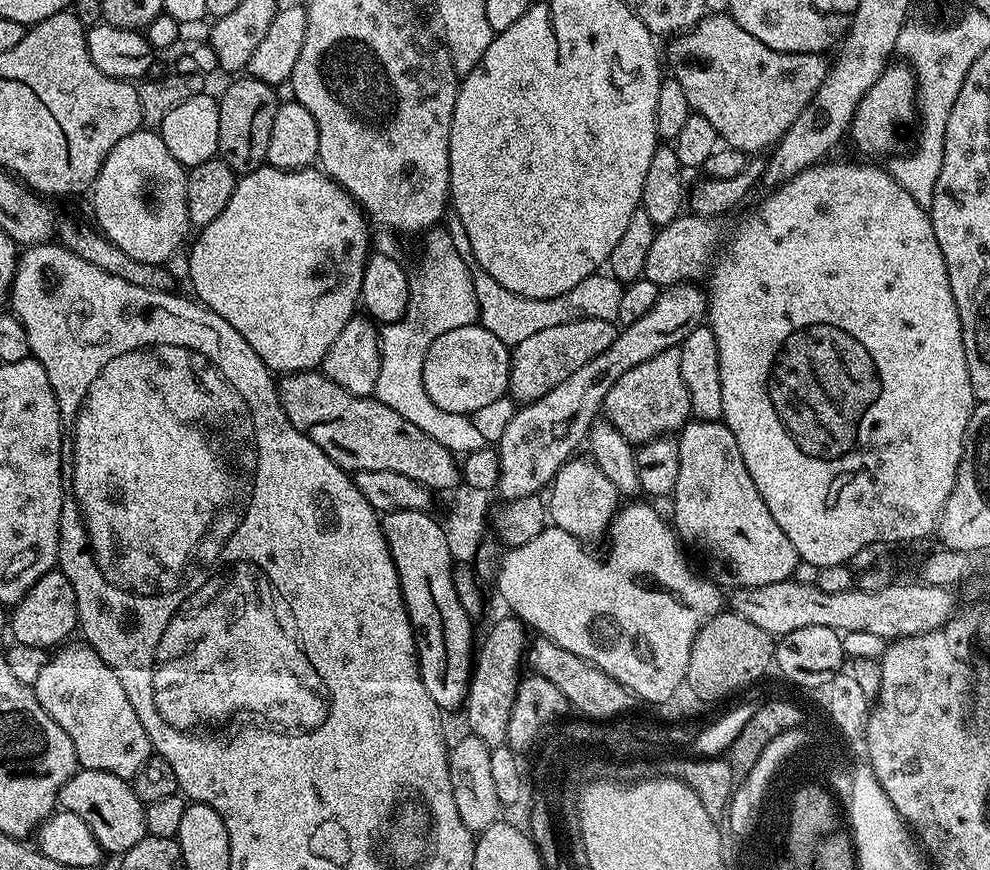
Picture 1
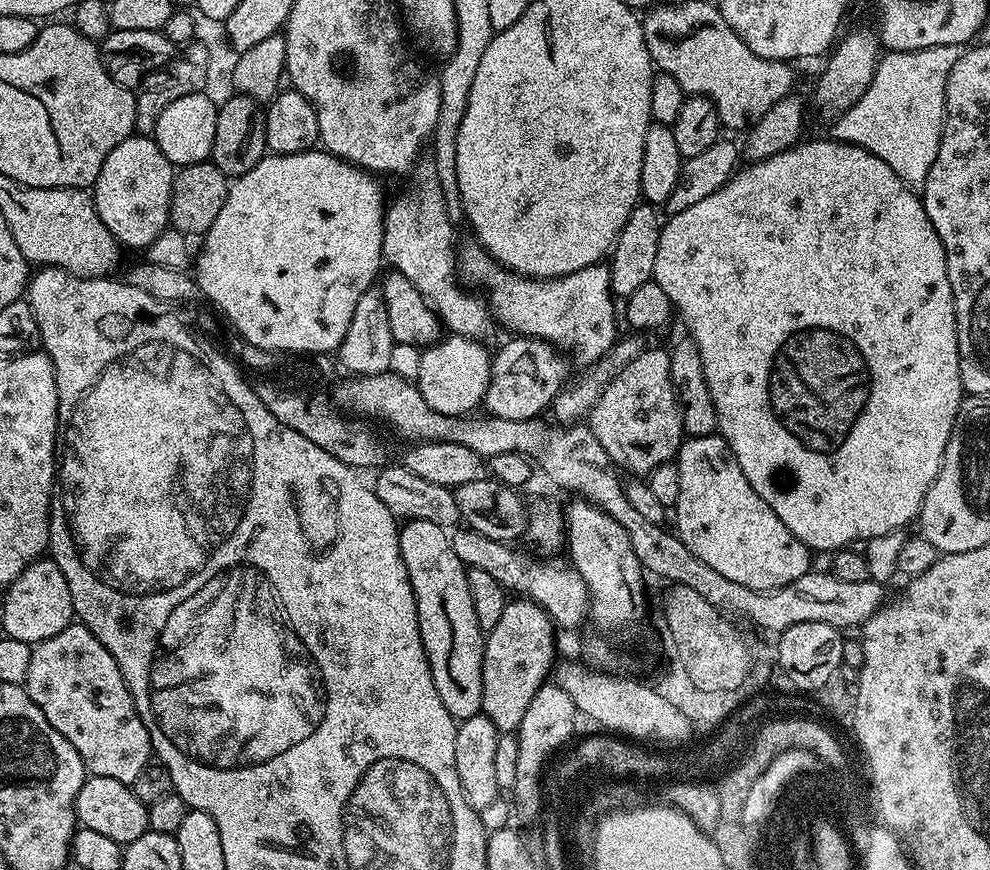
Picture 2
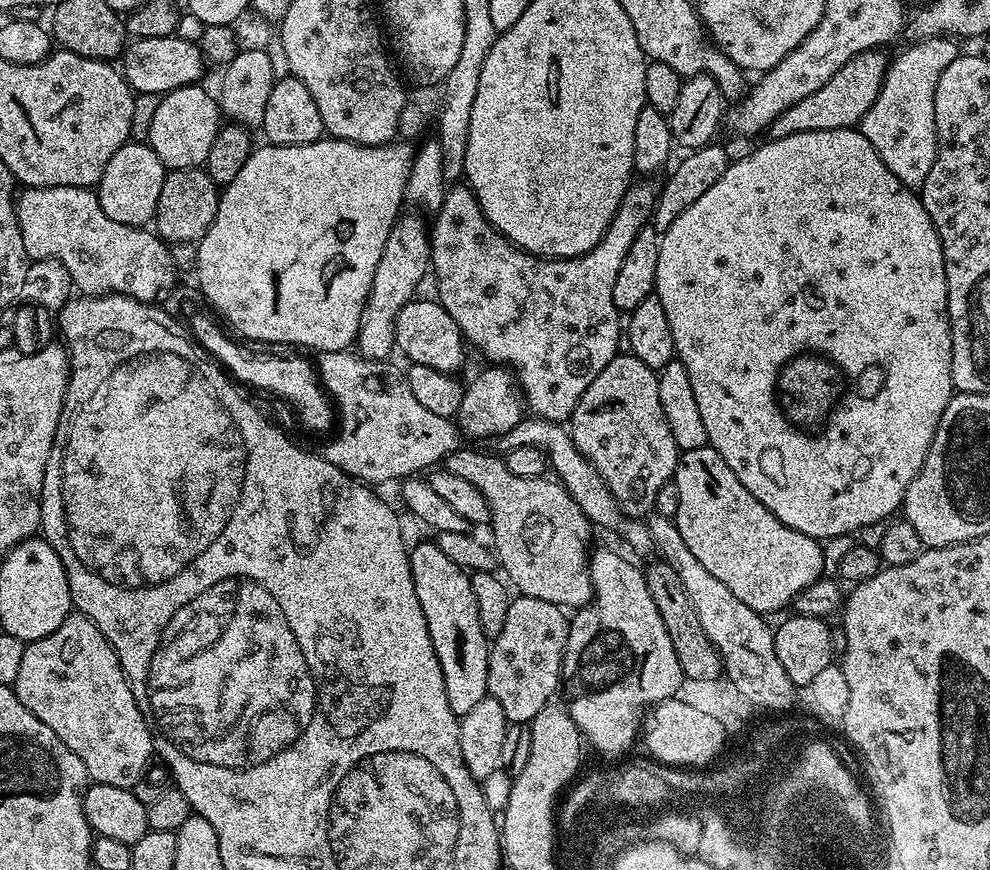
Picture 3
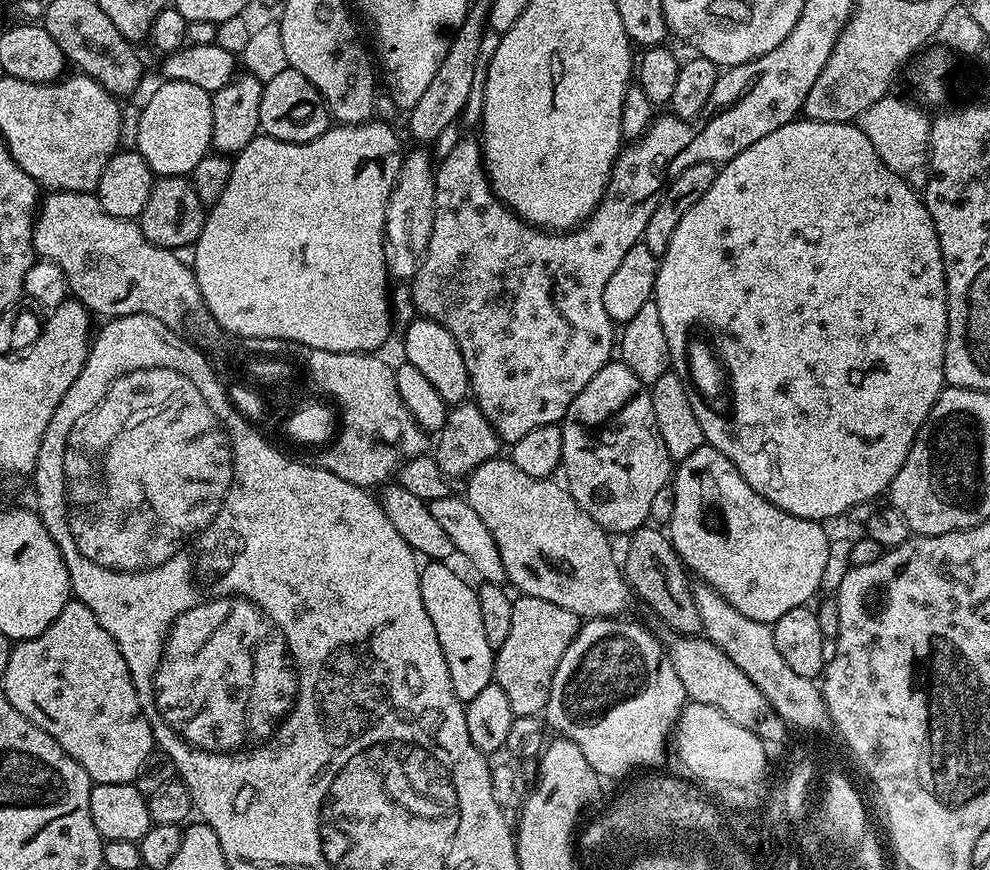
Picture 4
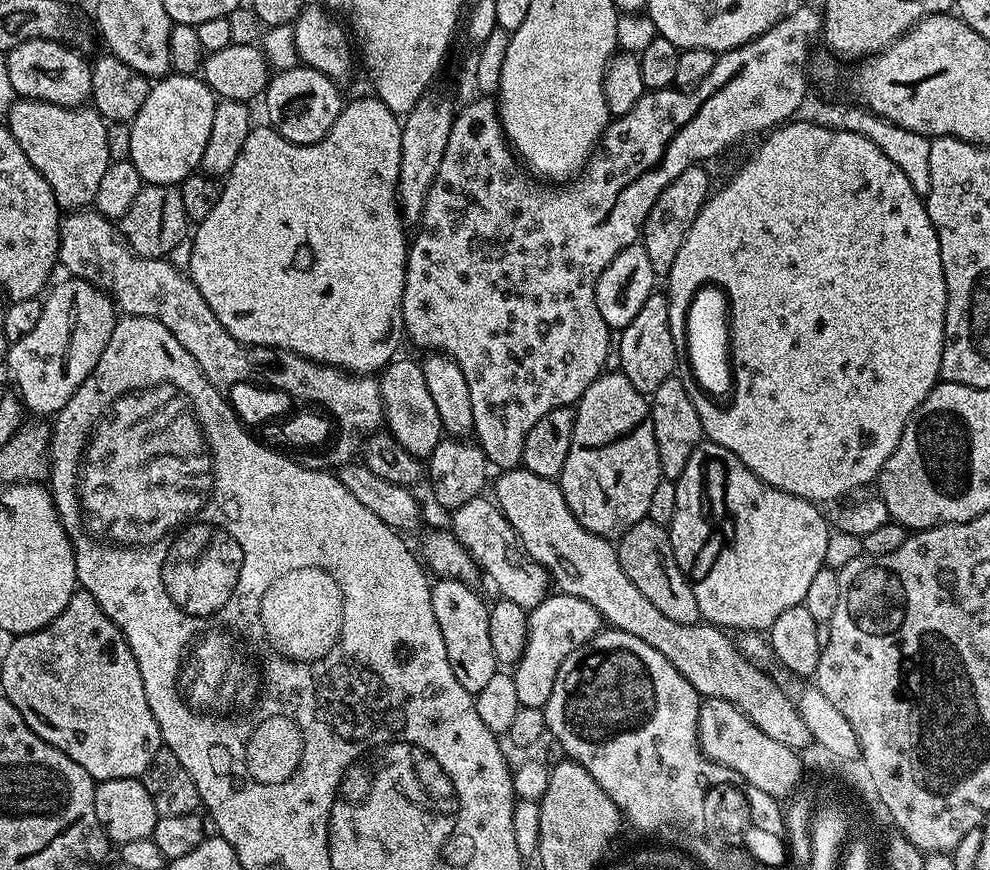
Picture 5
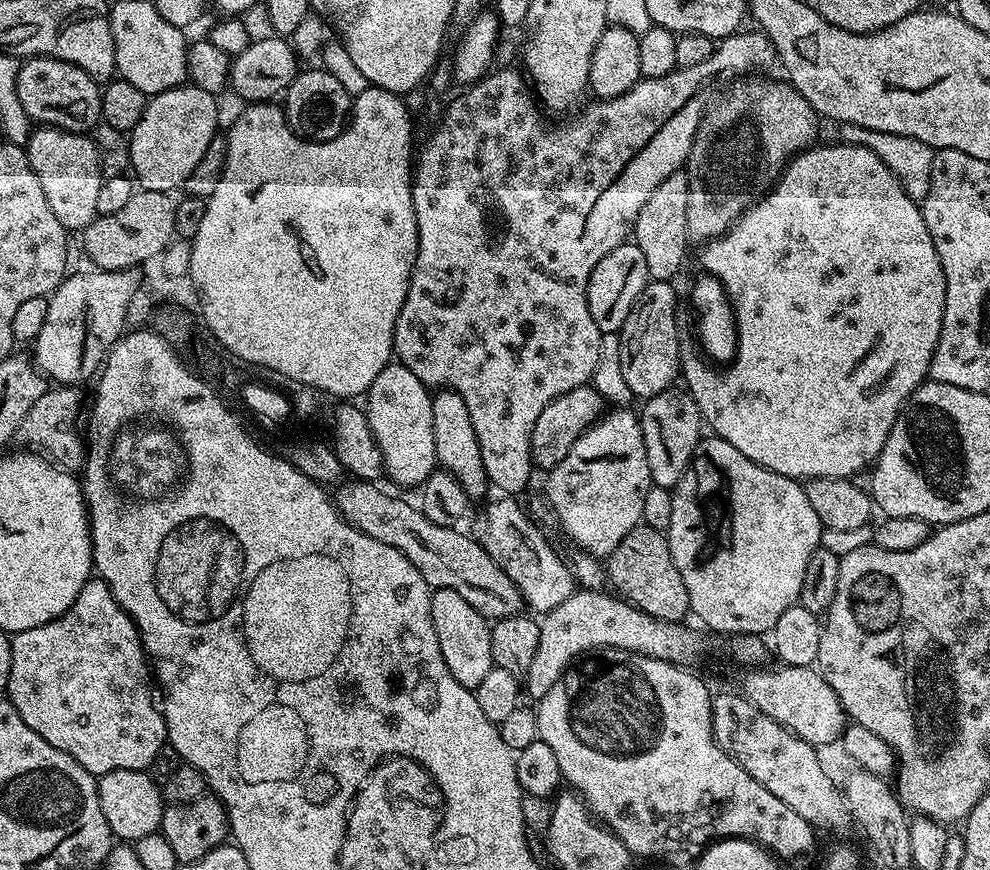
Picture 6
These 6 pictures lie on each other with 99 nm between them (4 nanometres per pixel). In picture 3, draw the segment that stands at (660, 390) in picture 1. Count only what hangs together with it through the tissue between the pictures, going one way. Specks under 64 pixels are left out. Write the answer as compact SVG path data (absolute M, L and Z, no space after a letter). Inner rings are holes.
M618 354L601 370L598 374L598 378L594 378L594 382L590 382L590 386L586 386L586 390L578 398L578 406L574 406L570 417L570 431L572 433L574 446L578 446L580 453L602 474L605 486L608 487L610 494L614 494L614 498L620 503L620 509L623 510L627 516L637 518L647 517L649 513L655 509L658 490L662 490L662 486L669 484L673 477L675 477L676 463L680 461L681 451L676 447L674 434L670 434L670 426L666 422L666 414L662 410L662 398L658 398L659 381L660 378L657 369L646 366L646 362L642 362L637 356Z

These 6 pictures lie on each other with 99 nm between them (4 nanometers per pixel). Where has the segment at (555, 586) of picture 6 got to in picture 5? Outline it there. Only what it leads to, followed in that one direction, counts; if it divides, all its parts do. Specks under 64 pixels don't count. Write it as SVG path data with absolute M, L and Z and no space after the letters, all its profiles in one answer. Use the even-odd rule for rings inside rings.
M487 495L470 498L470 502L451 509L450 516L452 535L456 536L464 549L471 554L477 569L483 575L485 572L496 583L499 595L503 599L518 602L518 606L531 610L550 595L550 577L547 570L528 556L519 537L516 536L514 526Z

